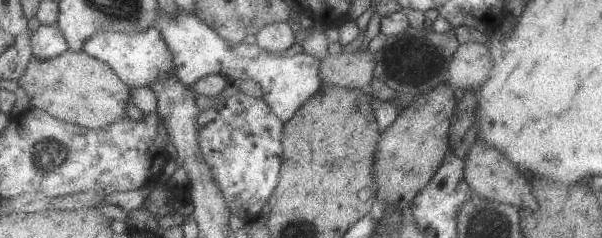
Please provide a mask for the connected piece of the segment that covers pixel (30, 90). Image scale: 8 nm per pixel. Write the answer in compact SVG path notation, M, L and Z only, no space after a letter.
M70 50L53 60L35 57L20 83L21 93L30 97L32 107L88 129L103 129L126 118L129 104L133 102L132 88L115 69L87 51Z

